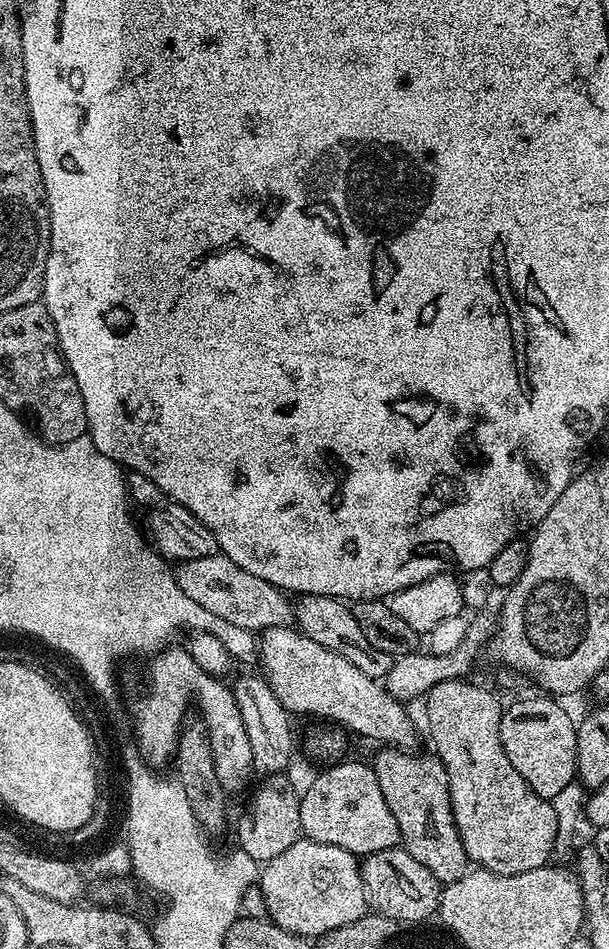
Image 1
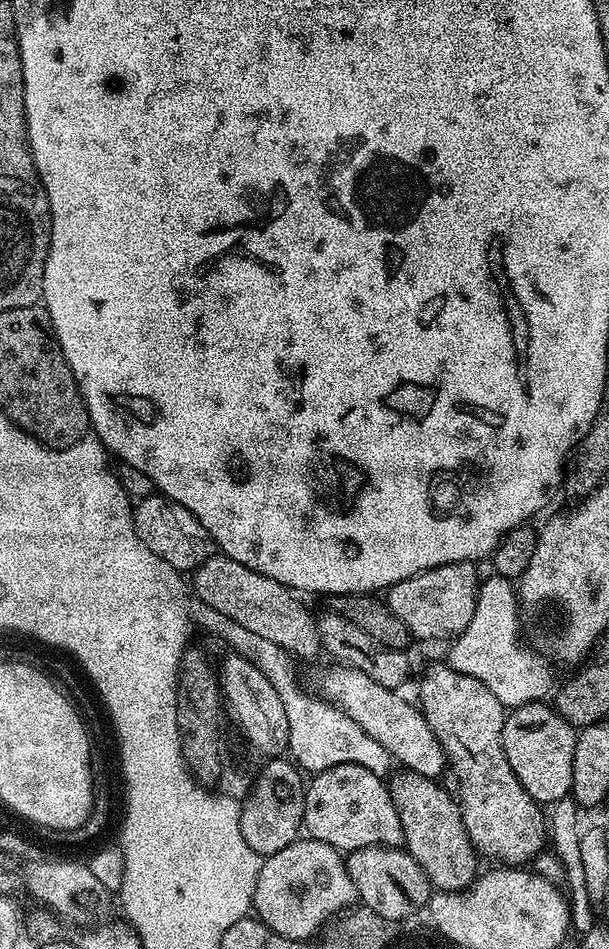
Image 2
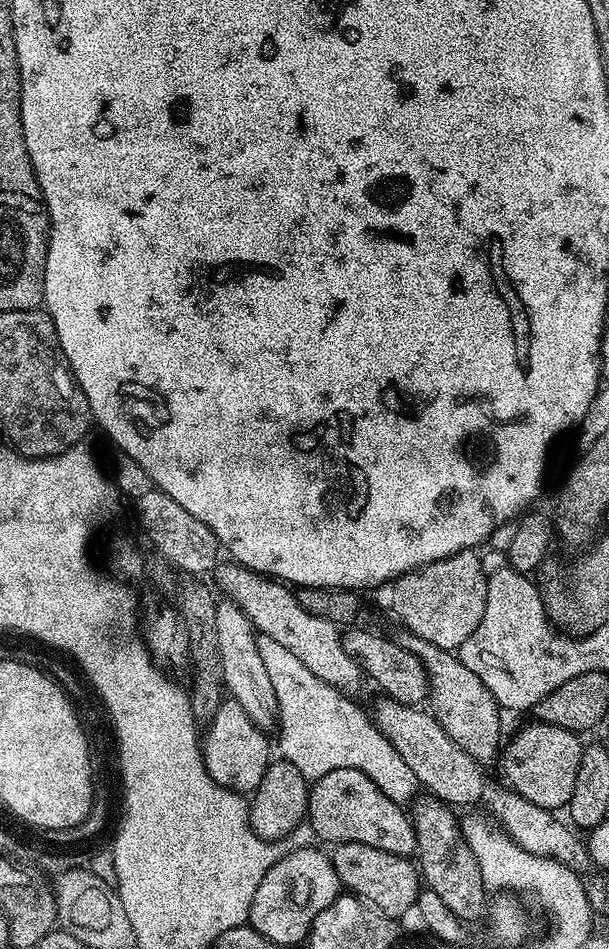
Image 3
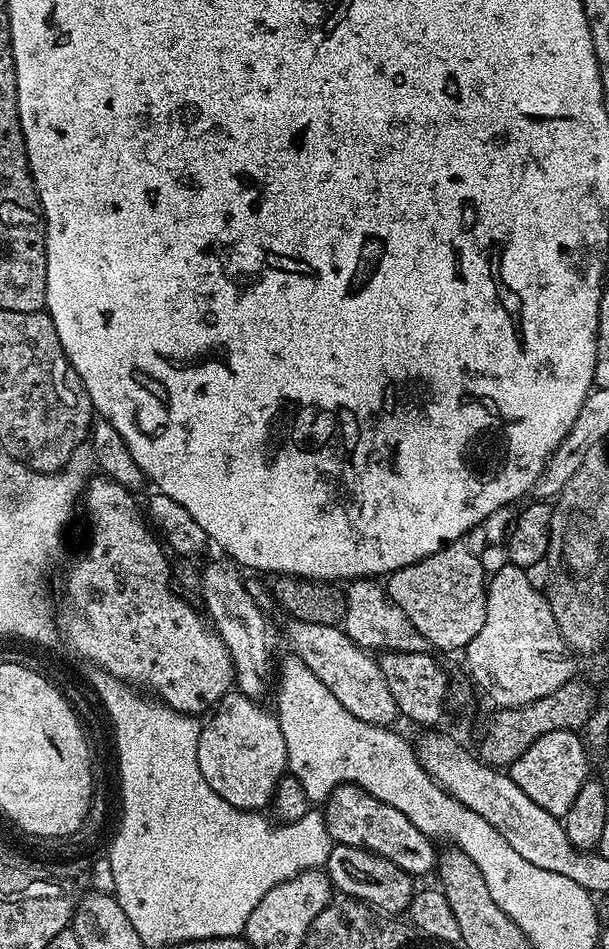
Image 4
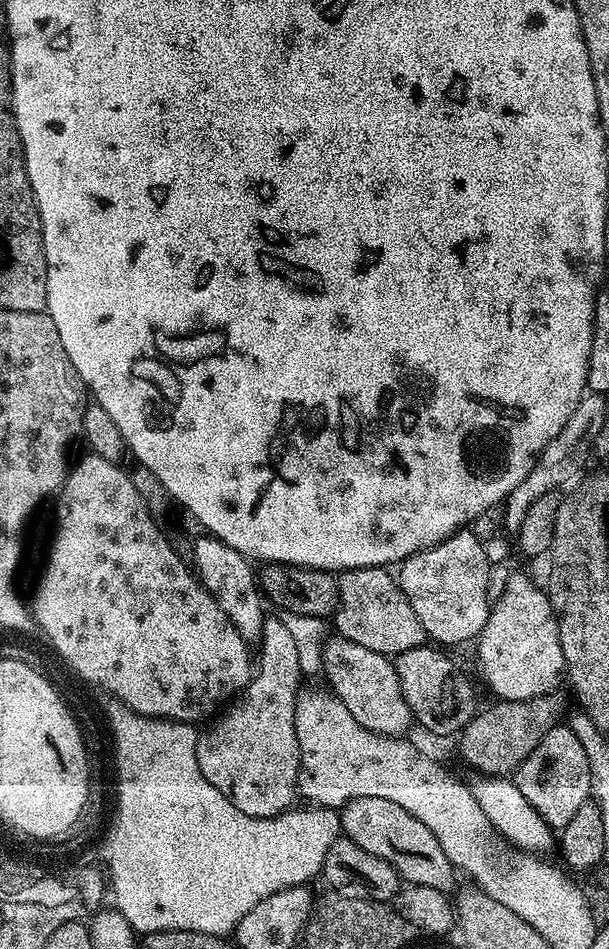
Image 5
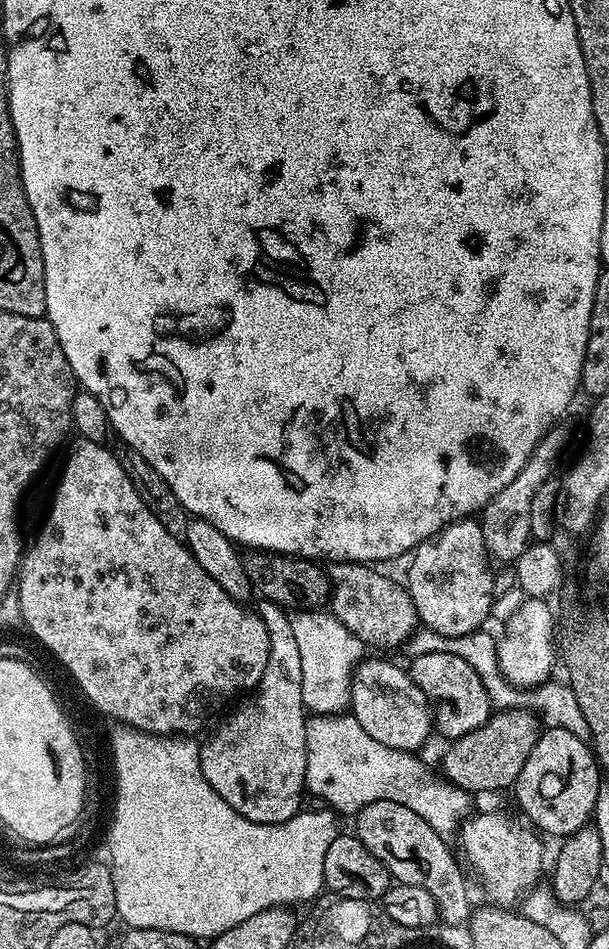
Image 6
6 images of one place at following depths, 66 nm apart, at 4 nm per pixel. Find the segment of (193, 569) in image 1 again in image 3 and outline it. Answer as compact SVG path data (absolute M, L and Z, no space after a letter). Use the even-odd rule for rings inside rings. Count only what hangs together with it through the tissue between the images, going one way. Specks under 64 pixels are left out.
M221 563L215 569L215 587L220 592L224 591L223 595L247 614L255 631L261 636L275 638L279 644L286 646L286 650L295 654L302 661L302 666L306 666L306 670L318 674L322 682L339 688L345 694L356 694L360 683L366 680L366 673L357 660L346 654L341 629L326 622L326 618L310 614L310 610L302 610L299 595L289 585L271 576L251 572L238 563L227 563Z

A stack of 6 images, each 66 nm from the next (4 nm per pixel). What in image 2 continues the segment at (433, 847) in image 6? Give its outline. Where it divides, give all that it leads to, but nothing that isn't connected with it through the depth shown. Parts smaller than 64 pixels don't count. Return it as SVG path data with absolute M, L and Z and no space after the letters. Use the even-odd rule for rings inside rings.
M339 764L324 772L315 773L307 781L303 831L311 839L326 842L341 854L370 846L399 848L404 842L402 822L398 822L398 810L394 810L394 802L385 777L366 770L366 766L357 764Z

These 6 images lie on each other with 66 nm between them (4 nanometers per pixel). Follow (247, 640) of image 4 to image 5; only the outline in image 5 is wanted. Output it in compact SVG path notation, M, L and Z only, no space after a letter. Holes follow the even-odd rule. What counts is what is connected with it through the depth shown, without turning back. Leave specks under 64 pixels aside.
M200 534L200 537L191 543L190 554L201 584L215 597L223 612L231 618L240 631L246 634L258 632L266 612L265 609L262 610L264 600L259 590L255 569L252 570L253 565L249 559L240 551L234 550L232 546L209 534Z

